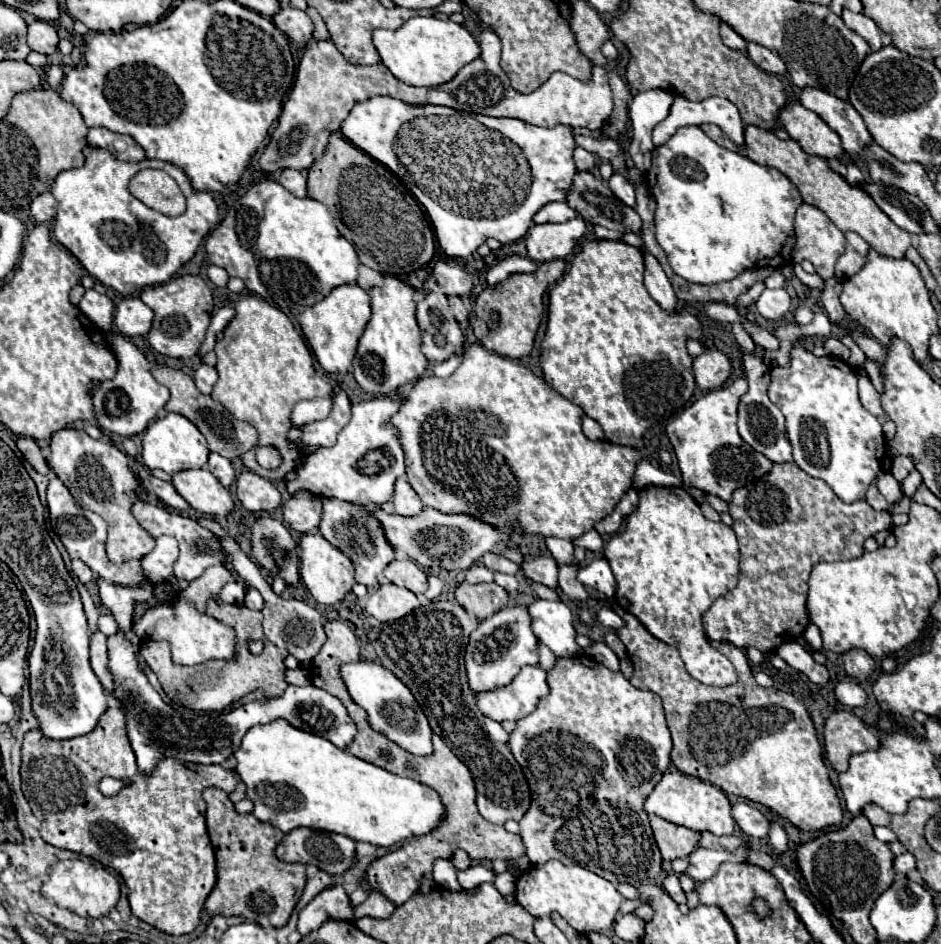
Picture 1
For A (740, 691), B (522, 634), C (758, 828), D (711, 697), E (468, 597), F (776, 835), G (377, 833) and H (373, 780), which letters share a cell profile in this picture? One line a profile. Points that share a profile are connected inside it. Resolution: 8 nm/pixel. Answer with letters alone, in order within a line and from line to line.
A D
B
C
E
F
G H

